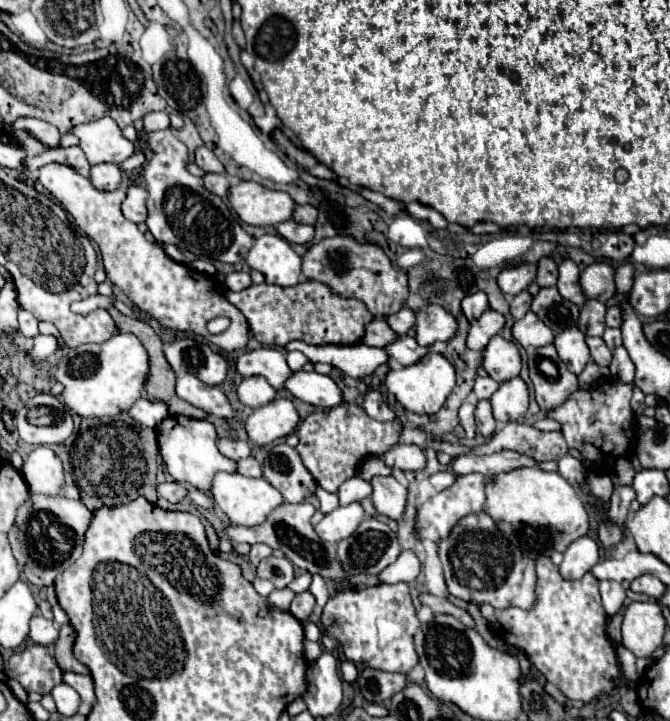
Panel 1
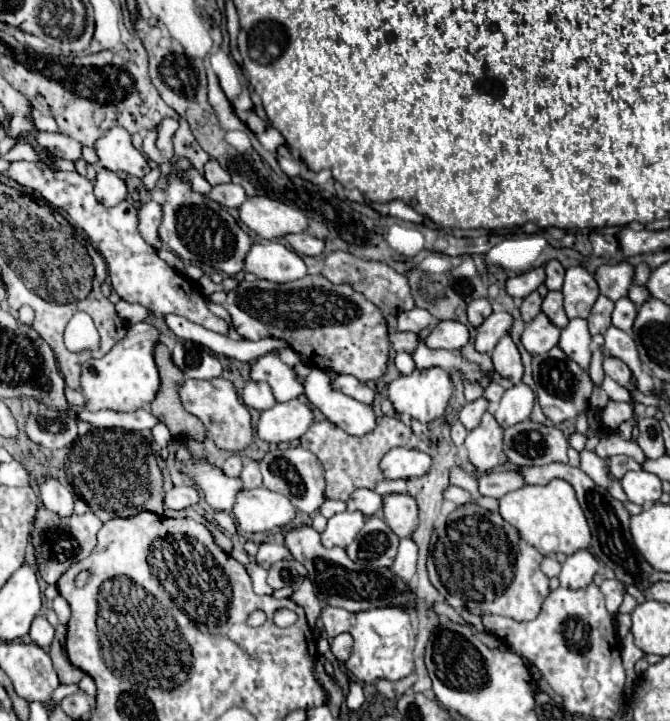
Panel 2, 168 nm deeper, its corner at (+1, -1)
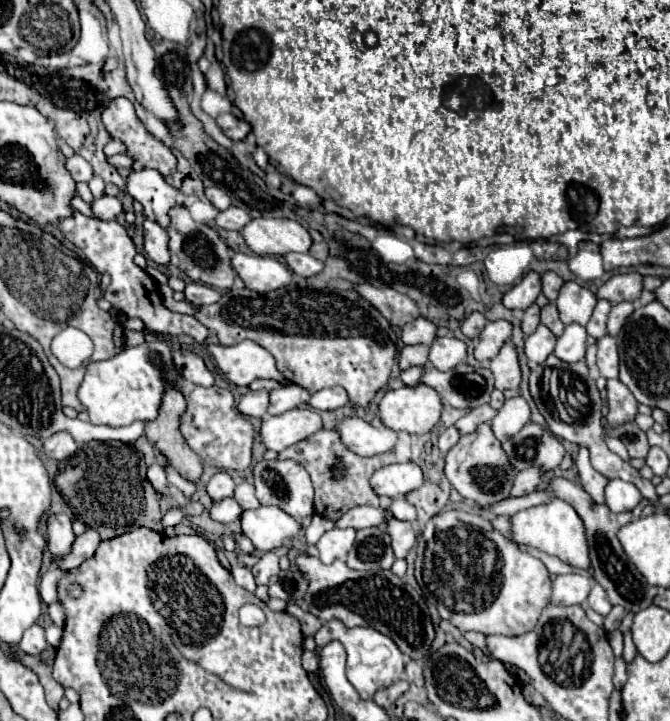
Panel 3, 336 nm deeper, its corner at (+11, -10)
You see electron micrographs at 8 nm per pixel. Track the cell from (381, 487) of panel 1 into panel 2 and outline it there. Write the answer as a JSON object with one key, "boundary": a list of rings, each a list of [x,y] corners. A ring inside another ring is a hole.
{"boundary":[[[390,494],[384,498],[386,524],[398,538],[408,538],[418,528],[418,506],[412,496]]]}

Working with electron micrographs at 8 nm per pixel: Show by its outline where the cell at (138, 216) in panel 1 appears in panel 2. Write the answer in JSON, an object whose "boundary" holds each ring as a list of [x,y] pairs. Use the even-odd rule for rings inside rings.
{"boundary":[[[154,200],[140,204],[138,220],[140,220],[138,230],[140,230],[142,238],[148,244],[152,244],[156,250],[160,250],[164,246],[162,240],[160,240],[160,236],[158,236],[158,226],[162,222],[162,208],[160,208],[160,204],[156,204]]]}

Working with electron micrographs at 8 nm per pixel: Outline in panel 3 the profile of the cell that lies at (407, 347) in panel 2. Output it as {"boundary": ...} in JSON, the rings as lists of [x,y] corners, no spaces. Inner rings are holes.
{"boundary":[[[406,345],[398,353],[398,365],[400,369],[408,369],[412,365],[424,365],[428,361],[428,345]]]}

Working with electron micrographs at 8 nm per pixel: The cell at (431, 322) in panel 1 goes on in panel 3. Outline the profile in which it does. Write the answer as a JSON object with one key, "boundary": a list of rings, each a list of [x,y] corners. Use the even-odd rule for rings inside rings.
{"boundary":[[[436,337],[434,343],[430,345],[428,361],[440,371],[448,371],[458,363],[462,363],[464,359],[466,359],[466,343],[456,337]]]}

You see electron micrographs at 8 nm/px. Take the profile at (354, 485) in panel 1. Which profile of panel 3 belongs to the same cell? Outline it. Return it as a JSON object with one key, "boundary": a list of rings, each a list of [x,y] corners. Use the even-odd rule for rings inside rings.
{"boundary":[[[360,505],[360,507],[354,507],[352,511],[344,513],[338,521],[336,521],[336,527],[354,527],[354,529],[366,529],[366,527],[374,527],[374,525],[380,525],[384,523],[386,519],[386,513],[382,509],[376,509],[376,507],[368,507],[368,505]]]}

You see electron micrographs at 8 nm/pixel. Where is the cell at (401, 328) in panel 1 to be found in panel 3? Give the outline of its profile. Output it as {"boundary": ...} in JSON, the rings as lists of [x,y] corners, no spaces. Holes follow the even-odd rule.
{"boundary":[[[418,317],[412,323],[406,323],[402,327],[402,341],[406,345],[418,345],[418,343],[430,345],[436,337],[434,333],[436,333],[436,325],[424,317]]]}

